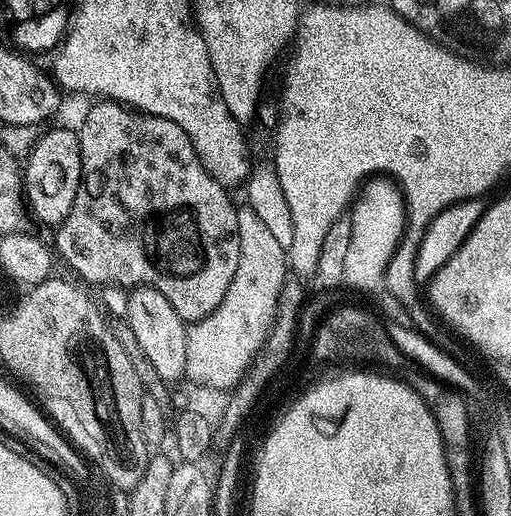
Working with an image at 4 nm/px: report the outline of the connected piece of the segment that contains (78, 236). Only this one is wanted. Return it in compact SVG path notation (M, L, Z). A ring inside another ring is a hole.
M98 100L95 101L93 105L89 107L89 109L87 109L84 117L81 119L80 124L82 124L82 130L79 129L77 131L77 136L78 143L80 144L80 156L82 157L82 179L80 180L80 188L76 192L76 200L72 200L72 208L68 212L68 216L66 219L64 219L64 221L59 222L56 229L53 231L53 234L55 234L54 242L52 238L52 246L56 251L57 257L61 259L61 261L63 258L63 260L66 261L67 264L70 265L71 268L83 278L83 280L81 279L83 283L91 282L91 284L94 286L106 286L105 288L133 288L135 286L151 286L152 288L156 288L156 292L161 292L161 294L168 299L168 304L172 304L172 308L176 308L176 312L182 318L183 322L191 324L205 318L214 309L216 309L218 305L220 305L222 300L224 300L225 293L228 292L228 286L232 284L233 273L236 272L236 264L237 260L239 259L239 237L237 235L238 206L236 205L236 202L233 202L233 200L230 199L231 191L227 189L227 187L221 186L220 183L217 182L217 180L211 174L209 174L209 172L207 172L206 165L204 165L200 160L200 156L192 144L190 134L188 132L184 132L184 128L180 128L180 124L176 124L172 120L161 118L155 114L139 112L129 106L122 105L120 102Z

